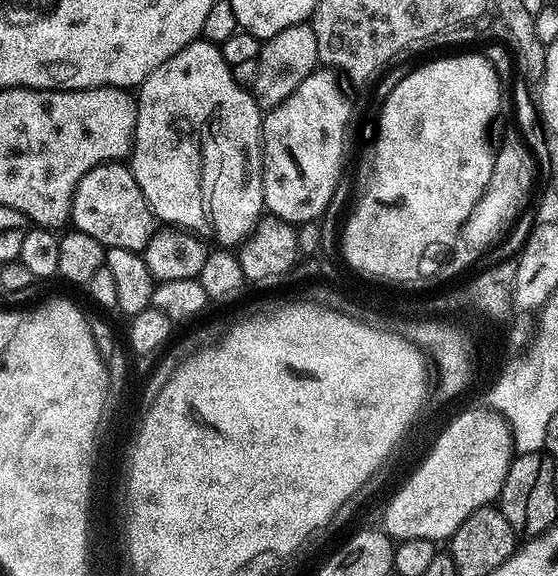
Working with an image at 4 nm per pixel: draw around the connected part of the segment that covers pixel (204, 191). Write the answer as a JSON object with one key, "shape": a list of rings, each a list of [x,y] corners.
{"shape":[[[205,40],[191,42],[182,52],[170,56],[166,64],[158,64],[150,76],[138,88],[138,103],[136,108],[136,141],[133,143],[130,155],[130,169],[134,180],[138,180],[138,188],[142,188],[142,196],[150,204],[153,215],[161,223],[172,228],[189,231],[197,236],[213,234],[219,245],[224,248],[236,248],[245,238],[251,236],[256,225],[265,213],[264,204],[264,114],[259,102],[256,101],[251,89],[239,86],[232,75],[232,67],[226,64],[219,45]]]}

